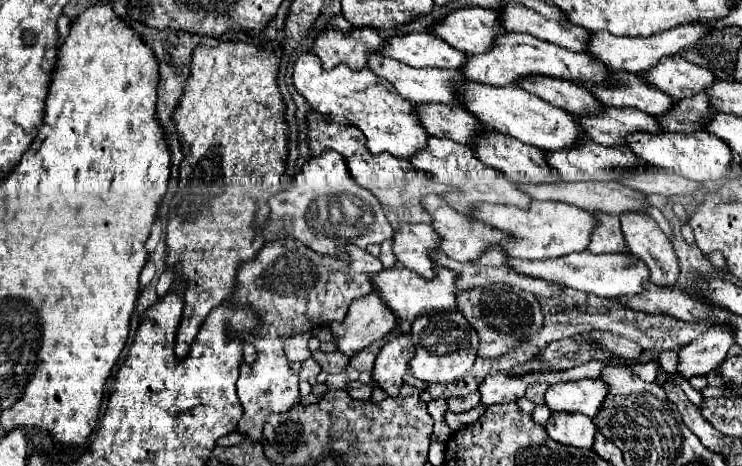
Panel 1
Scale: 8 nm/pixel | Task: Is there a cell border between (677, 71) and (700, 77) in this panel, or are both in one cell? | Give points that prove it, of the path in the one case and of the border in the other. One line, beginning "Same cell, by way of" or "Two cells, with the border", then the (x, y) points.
Same cell, by way of (682, 80)

